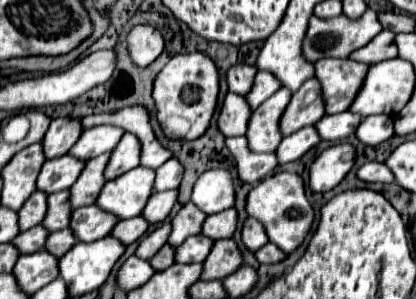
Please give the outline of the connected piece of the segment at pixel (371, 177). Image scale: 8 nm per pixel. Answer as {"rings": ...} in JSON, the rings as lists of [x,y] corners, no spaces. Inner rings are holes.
{"rings":[[[366,162],[364,166],[358,168],[358,178],[364,182],[382,182],[382,184],[390,184],[394,180],[394,176],[390,174],[390,170],[380,164],[380,162]]]}

